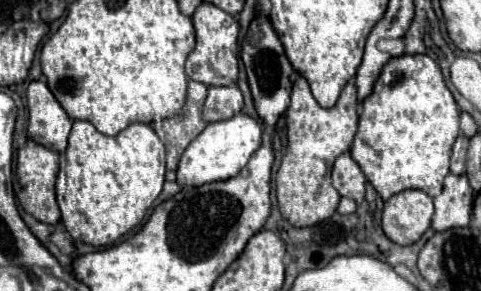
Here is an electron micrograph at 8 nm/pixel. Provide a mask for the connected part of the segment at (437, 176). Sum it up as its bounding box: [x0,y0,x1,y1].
[351,55,459,199]

